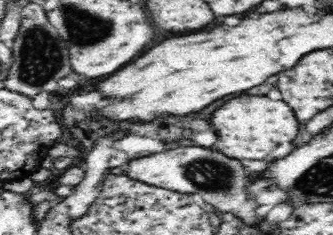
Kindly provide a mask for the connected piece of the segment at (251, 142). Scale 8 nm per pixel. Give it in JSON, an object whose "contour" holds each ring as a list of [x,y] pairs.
{"contour":[[[239,96],[213,112],[211,126],[217,134],[215,150],[237,160],[265,160],[279,144],[291,142],[297,136],[299,122],[283,100],[269,100],[265,96]]]}

